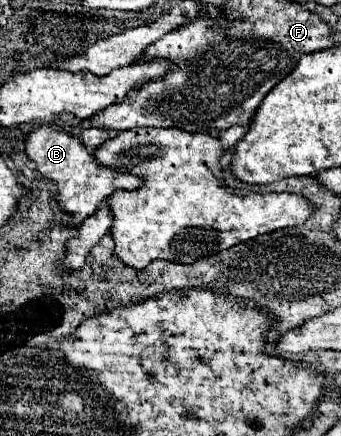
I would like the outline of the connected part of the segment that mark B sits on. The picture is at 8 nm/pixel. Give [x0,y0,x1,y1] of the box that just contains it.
[26,125,116,225]

